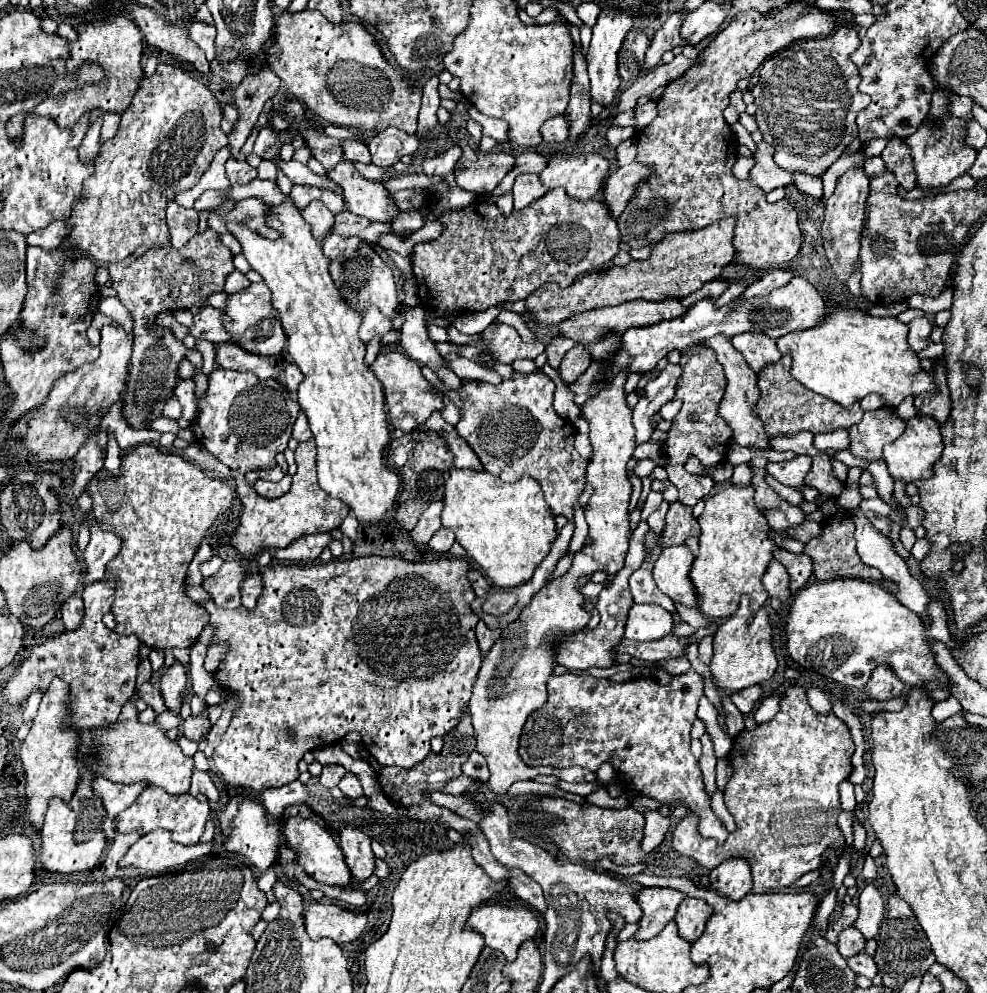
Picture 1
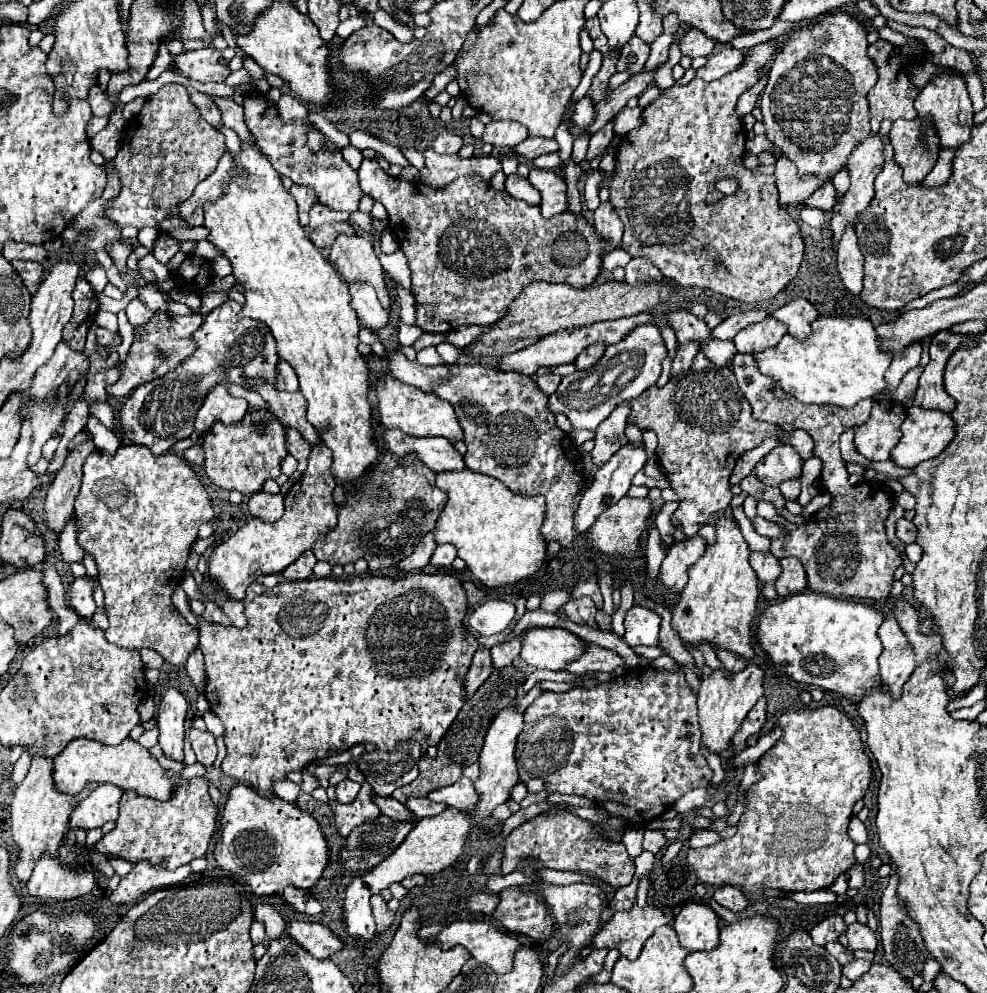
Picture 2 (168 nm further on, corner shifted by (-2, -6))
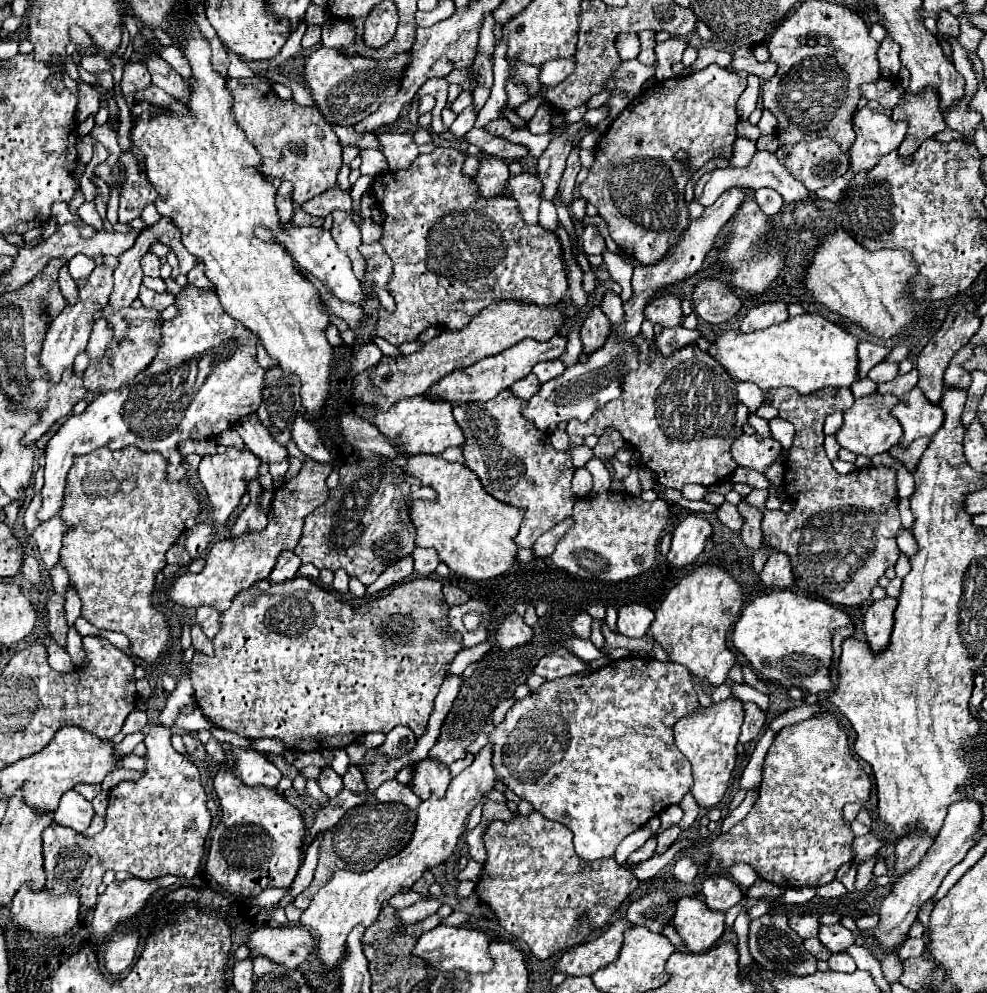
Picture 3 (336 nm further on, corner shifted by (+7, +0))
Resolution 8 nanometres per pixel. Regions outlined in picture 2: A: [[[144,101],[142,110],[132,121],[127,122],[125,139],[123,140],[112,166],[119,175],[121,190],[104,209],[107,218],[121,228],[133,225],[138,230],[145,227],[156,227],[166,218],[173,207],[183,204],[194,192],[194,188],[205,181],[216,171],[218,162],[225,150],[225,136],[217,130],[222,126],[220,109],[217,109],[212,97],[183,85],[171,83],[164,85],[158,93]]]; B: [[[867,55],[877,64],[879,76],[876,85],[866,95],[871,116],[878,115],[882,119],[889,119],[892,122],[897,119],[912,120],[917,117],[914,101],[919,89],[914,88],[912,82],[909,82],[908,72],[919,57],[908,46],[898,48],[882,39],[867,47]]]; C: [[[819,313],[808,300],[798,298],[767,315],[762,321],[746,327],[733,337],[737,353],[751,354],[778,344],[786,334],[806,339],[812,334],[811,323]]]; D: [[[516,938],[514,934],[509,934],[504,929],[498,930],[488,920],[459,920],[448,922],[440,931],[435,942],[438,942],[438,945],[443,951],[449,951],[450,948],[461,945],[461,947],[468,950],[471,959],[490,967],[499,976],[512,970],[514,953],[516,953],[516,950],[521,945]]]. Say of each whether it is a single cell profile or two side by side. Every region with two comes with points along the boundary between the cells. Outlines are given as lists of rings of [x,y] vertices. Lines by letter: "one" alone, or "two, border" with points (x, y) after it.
A: two, border (187, 89), (189, 100), (196, 107), (200, 115), (216, 128)
B: one
C: two, border (770, 316), (780, 321), (786, 327), (788, 333)
D: one

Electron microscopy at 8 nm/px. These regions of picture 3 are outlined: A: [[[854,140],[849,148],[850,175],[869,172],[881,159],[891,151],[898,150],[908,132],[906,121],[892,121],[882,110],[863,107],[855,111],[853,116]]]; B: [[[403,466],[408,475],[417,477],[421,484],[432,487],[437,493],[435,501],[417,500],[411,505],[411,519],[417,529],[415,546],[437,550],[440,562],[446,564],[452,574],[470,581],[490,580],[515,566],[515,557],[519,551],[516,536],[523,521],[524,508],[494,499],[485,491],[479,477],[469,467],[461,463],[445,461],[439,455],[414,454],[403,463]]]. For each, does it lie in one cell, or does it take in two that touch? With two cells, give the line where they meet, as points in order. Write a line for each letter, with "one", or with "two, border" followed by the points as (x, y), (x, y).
A: one
B: one

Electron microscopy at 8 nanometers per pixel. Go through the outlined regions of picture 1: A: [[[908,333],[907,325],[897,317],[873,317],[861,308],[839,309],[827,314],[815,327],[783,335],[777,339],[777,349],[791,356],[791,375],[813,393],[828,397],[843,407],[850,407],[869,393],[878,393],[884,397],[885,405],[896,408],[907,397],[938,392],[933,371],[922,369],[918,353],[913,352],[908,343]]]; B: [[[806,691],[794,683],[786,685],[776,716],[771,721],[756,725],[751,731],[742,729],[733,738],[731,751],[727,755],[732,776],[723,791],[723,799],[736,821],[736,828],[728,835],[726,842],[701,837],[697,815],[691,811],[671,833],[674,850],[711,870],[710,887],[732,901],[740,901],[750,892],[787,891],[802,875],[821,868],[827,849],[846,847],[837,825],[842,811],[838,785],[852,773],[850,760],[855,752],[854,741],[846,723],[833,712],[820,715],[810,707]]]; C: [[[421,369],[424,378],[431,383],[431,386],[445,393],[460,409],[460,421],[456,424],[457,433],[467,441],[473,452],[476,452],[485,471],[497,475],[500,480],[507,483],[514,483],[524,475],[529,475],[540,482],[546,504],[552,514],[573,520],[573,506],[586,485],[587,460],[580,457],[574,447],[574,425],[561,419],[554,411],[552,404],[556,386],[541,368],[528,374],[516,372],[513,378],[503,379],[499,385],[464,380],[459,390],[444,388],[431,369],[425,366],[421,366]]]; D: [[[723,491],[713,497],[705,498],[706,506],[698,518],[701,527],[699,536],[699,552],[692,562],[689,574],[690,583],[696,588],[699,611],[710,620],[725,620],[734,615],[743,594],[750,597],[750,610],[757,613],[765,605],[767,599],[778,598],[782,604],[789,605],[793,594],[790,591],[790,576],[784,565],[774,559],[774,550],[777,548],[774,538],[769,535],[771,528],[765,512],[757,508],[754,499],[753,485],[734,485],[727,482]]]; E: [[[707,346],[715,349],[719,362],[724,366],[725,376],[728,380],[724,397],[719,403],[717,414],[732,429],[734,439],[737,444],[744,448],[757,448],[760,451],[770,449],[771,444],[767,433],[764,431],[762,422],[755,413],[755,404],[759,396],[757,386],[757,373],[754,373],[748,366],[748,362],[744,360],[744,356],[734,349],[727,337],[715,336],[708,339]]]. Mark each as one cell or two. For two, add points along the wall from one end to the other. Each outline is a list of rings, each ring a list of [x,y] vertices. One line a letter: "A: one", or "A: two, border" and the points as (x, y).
A: one
B: two, border (711, 870), (727, 858), (742, 856), (750, 865), (753, 891)
C: one
D: two, border (774, 559), (767, 565), (761, 576), (761, 583), (769, 596)
E: one

